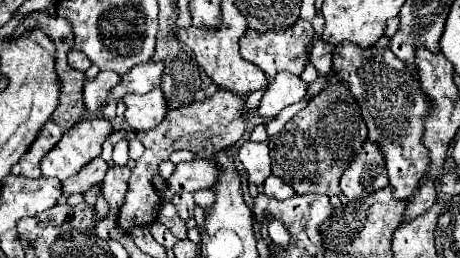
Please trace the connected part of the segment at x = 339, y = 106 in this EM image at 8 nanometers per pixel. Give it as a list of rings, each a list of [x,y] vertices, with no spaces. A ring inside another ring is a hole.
[[[334,83],[318,93],[306,109],[296,113],[284,127],[284,131],[268,139],[272,175],[286,181],[298,195],[322,193],[340,195],[338,181],[346,171],[346,165],[362,151],[366,143],[366,125],[360,115],[360,107],[348,93],[344,83]]]

